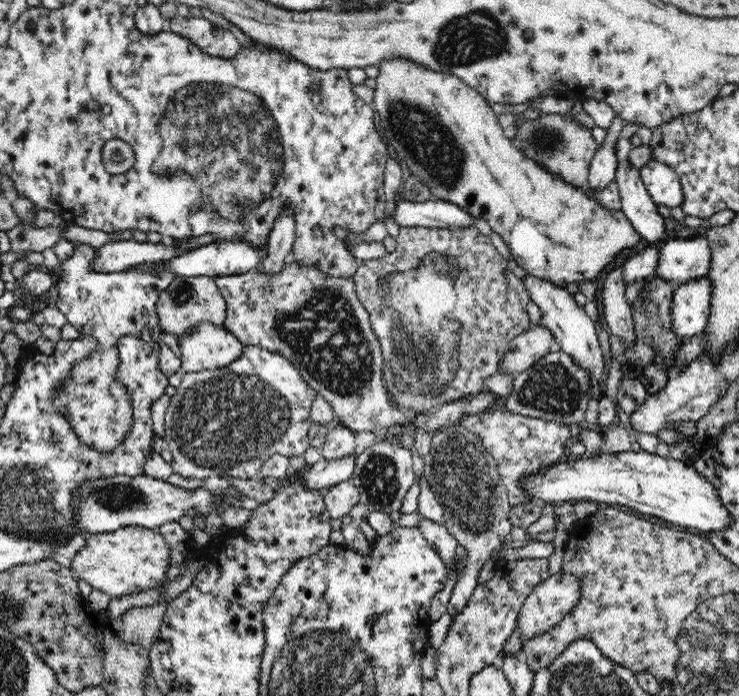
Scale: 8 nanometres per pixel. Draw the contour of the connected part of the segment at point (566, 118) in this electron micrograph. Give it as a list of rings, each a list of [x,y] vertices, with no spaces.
[[[540,113],[537,118],[518,117],[514,123],[512,141],[521,154],[533,160],[541,169],[577,189],[586,189],[589,166],[599,146],[594,143],[591,128],[576,120],[572,113]]]

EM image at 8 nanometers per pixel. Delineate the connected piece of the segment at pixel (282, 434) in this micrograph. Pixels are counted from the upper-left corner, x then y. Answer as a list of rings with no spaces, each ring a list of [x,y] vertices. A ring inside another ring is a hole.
[[[244,345],[242,356],[236,357],[229,365],[215,368],[210,371],[200,372],[181,372],[180,386],[176,388],[176,394],[170,396],[170,403],[165,412],[164,436],[166,447],[172,453],[172,462],[170,462],[173,473],[184,478],[196,478],[196,480],[205,480],[210,476],[218,478],[237,478],[237,480],[261,480],[260,468],[262,464],[274,454],[281,454],[289,459],[293,456],[304,454],[309,447],[308,429],[313,423],[311,419],[311,404],[314,402],[317,393],[314,389],[308,387],[308,384],[302,378],[301,374],[292,366],[292,363],[281,354],[269,351],[268,349],[254,345]]]

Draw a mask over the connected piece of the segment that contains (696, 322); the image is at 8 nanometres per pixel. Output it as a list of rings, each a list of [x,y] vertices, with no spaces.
[[[710,276],[692,278],[677,286],[673,307],[673,326],[682,342],[694,334],[704,333],[711,316],[713,283]]]

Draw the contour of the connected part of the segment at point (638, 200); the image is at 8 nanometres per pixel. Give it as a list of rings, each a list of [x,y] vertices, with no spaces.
[[[618,137],[616,139],[615,181],[622,199],[621,211],[638,234],[649,242],[654,242],[661,239],[664,234],[664,218],[660,216],[658,206],[653,203],[648,194],[640,176],[640,169],[630,163],[630,151],[633,147],[628,138]]]

